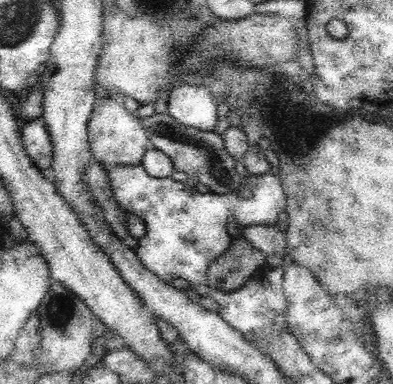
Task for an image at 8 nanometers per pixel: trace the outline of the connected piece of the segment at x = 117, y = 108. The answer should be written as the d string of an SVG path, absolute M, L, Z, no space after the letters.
M102 97L94 107L87 126L87 135L93 160L104 166L107 171L110 167L132 166L141 164L143 156L149 147L150 140L145 136L145 128L138 117L132 115L123 105L122 100L114 97Z

